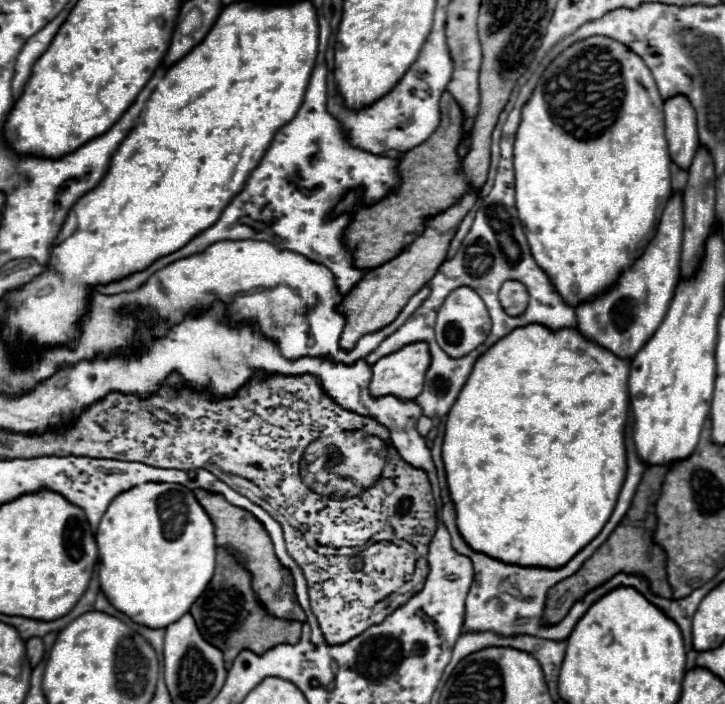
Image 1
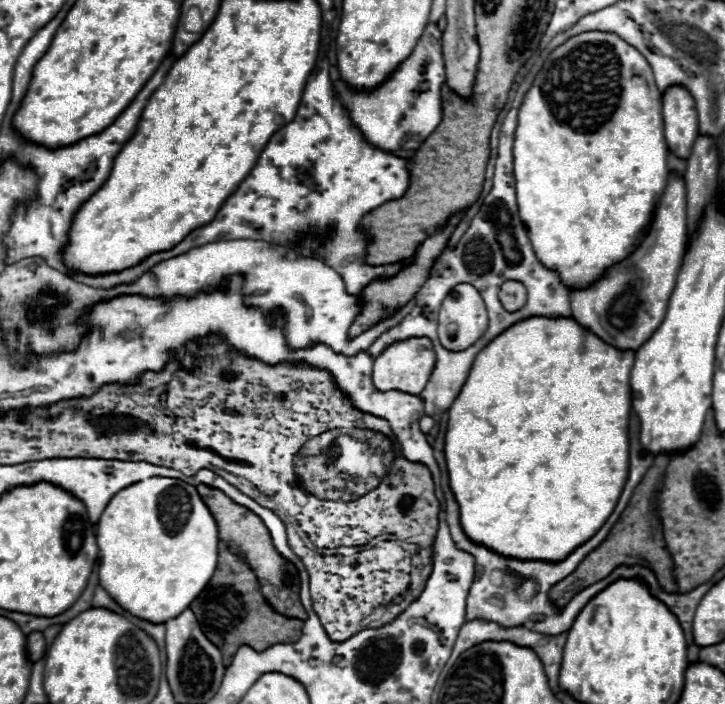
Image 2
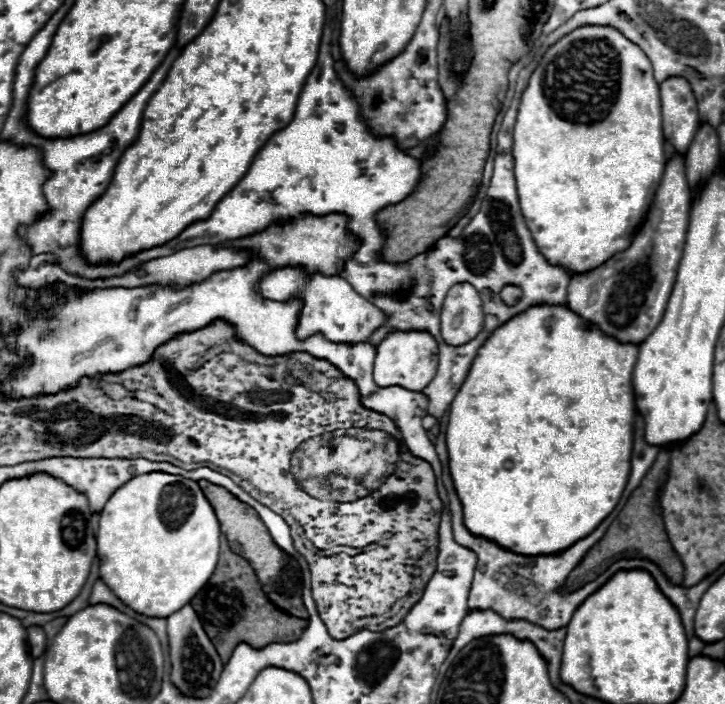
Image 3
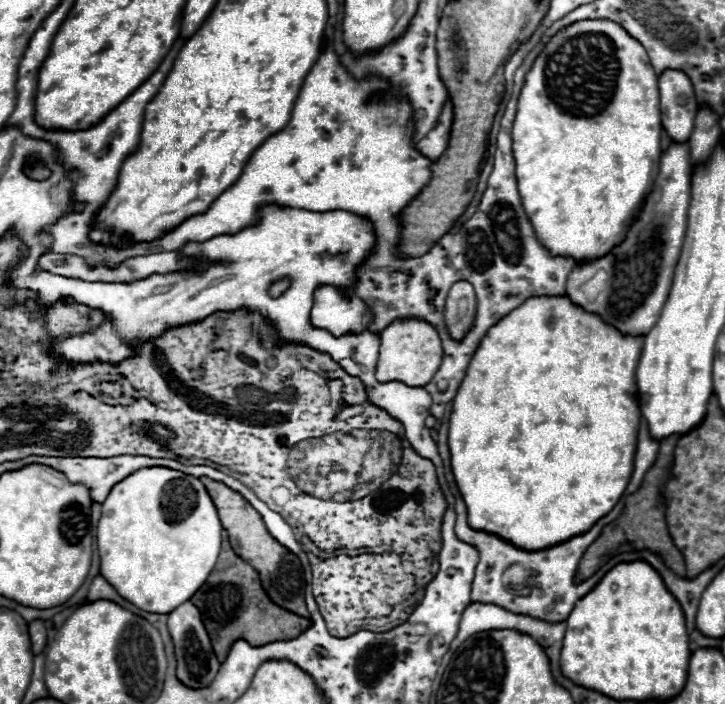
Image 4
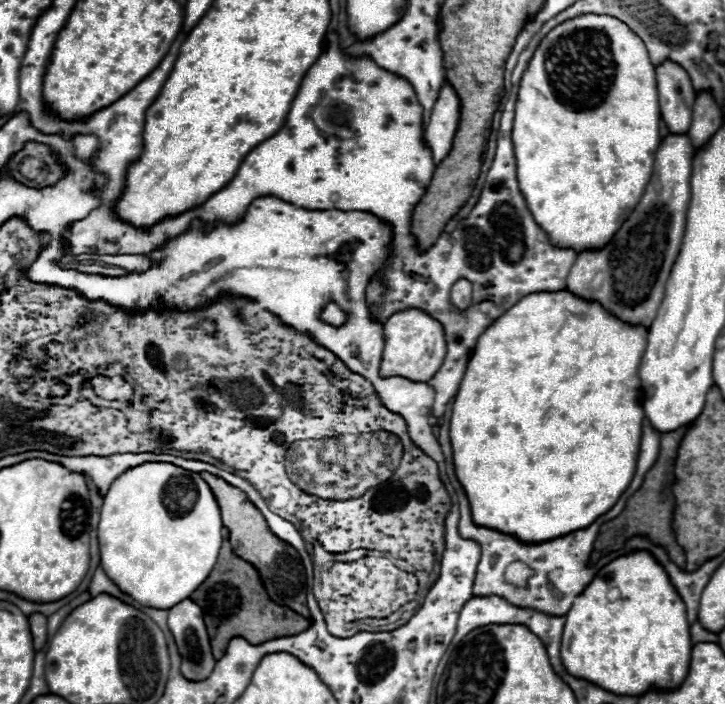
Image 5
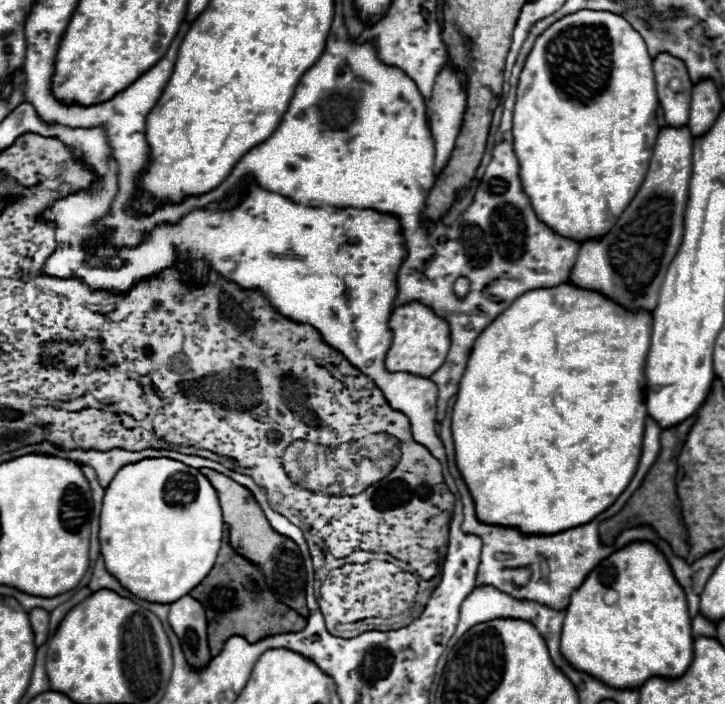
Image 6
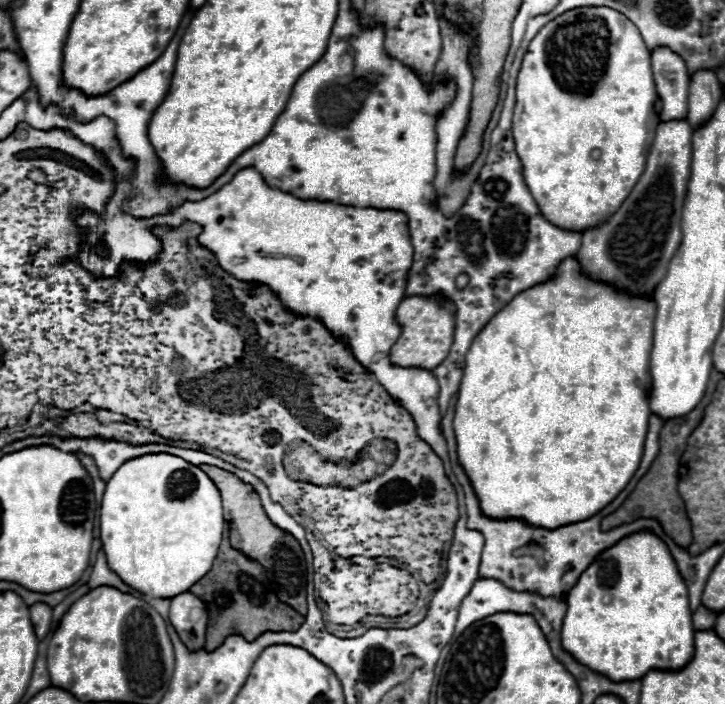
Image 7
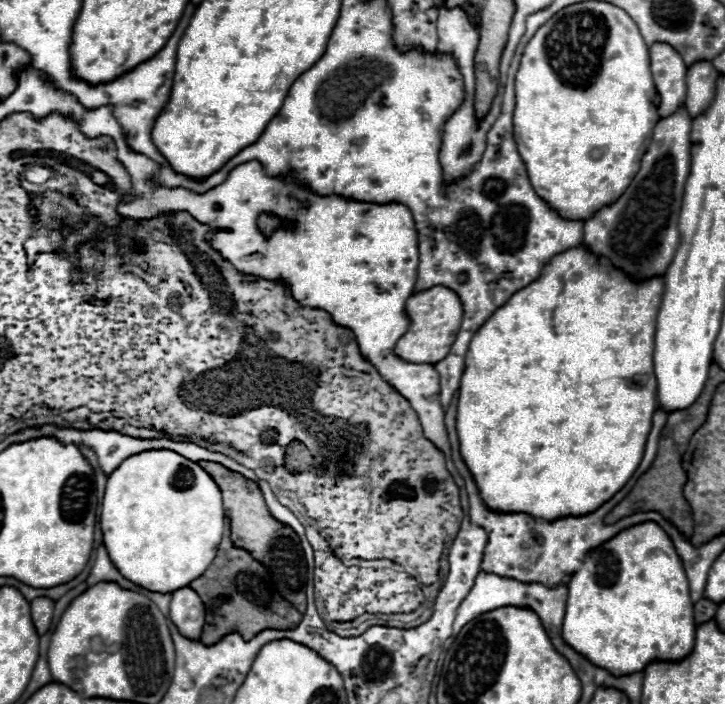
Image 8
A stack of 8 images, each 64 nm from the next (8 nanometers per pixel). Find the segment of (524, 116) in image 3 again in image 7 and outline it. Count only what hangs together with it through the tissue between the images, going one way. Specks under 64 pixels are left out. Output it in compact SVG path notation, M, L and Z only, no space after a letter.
M582 6L582 8L574 8L574 10L568 10L560 16L556 16L538 32L538 36L530 42L528 52L524 54L524 60L522 60L522 68L518 72L514 126L512 128L514 128L516 152L518 152L518 156L522 160L522 168L524 168L524 180L528 182L528 190L536 196L536 202L540 204L540 208L544 208L544 216L548 216L548 220L552 220L554 224L560 224L560 228L588 228L592 224L598 224L600 220L606 220L610 216L610 212L614 212L614 208L626 200L628 192L632 190L632 186L636 184L640 174L644 172L646 154L654 140L656 124L660 122L658 114L654 110L656 98L658 98L658 94L656 94L652 66L650 66L650 50L646 48L636 26L622 12L612 10L608 6L604 6L604 8L602 6Z

